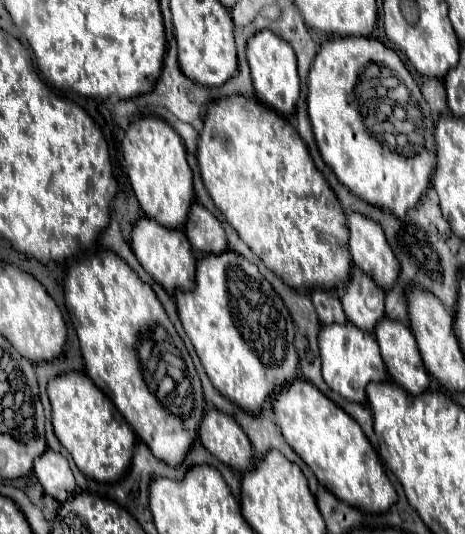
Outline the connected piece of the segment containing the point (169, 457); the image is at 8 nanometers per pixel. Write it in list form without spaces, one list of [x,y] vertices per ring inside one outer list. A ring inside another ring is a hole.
[[[93,253],[81,261],[71,263],[65,279],[65,303],[79,337],[85,369],[91,381],[115,403],[139,439],[151,447],[151,453],[163,459],[163,463],[177,467],[185,459],[197,435],[199,419],[205,413],[205,401],[201,397],[203,389],[191,355],[187,353],[183,339],[175,331],[153,289],[143,283],[135,271],[131,271],[131,267],[119,259],[119,255]]]

